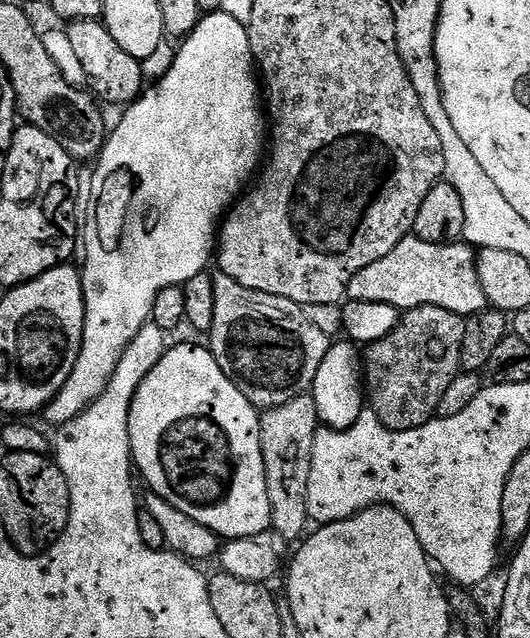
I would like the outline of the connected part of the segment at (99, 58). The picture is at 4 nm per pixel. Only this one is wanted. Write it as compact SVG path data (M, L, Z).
M103 20L74 21L67 26L66 32L79 62L82 63L87 84L101 102L109 101L112 105L127 107L144 92L146 78L141 62L126 55L126 51L122 51L122 47L114 43L114 35L110 35Z

